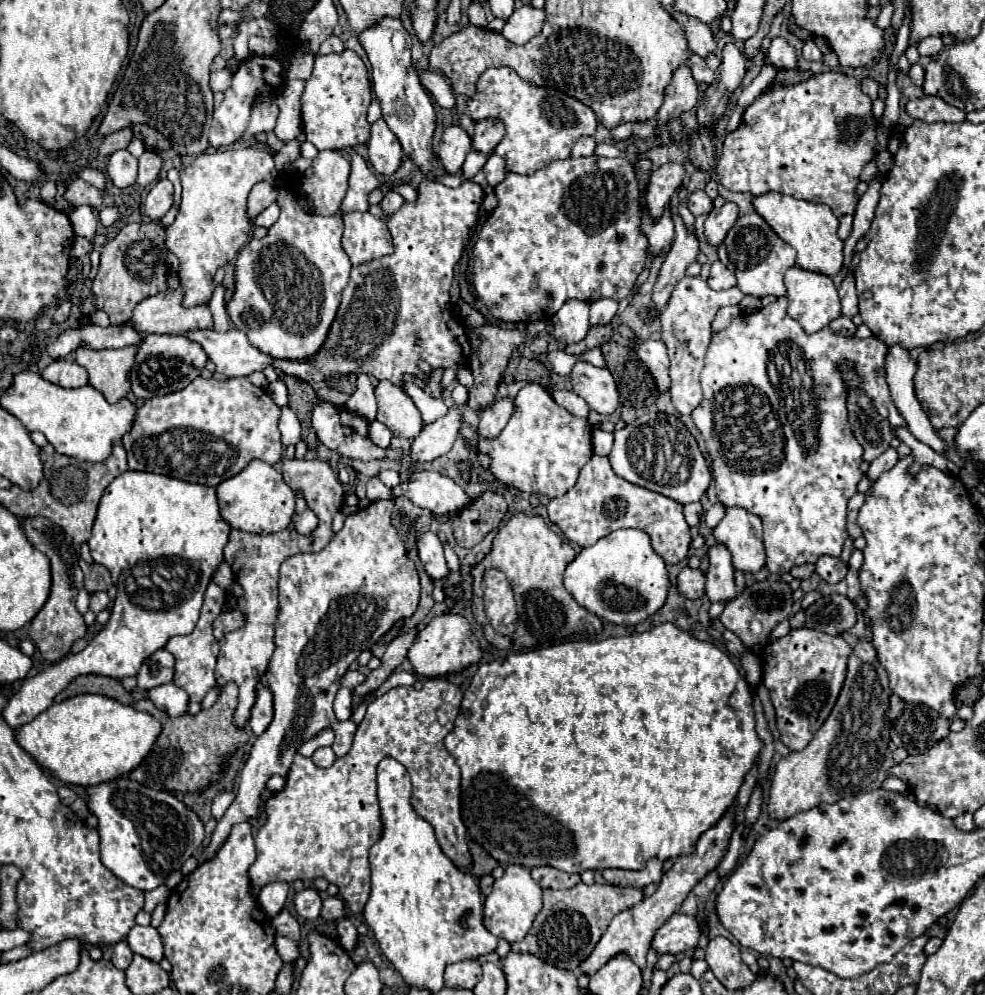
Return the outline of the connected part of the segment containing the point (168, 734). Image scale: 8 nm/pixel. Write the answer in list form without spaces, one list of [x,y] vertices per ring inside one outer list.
[[[230,681],[224,685],[218,701],[196,715],[182,715],[182,717],[168,717],[150,701],[140,699],[134,703],[134,709],[146,711],[152,717],[156,717],[162,723],[162,735],[156,741],[156,747],[152,753],[142,761],[138,769],[134,769],[128,777],[132,781],[138,781],[146,787],[160,789],[160,791],[182,791],[182,793],[194,793],[204,791],[226,775],[230,767],[230,759],[238,749],[242,749],[248,743],[248,733],[234,723],[234,711],[238,705],[238,689],[236,683]]]

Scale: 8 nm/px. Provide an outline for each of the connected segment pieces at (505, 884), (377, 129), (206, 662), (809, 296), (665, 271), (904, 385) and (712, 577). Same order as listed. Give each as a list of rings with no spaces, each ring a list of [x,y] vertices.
[[[508,865],[504,869],[504,875],[498,881],[494,881],[492,893],[486,897],[484,925],[492,935],[502,937],[510,943],[522,941],[530,931],[532,921],[540,909],[542,909],[542,889],[540,885],[536,885],[536,881],[532,881],[530,869],[524,869],[520,865]]]
[[[378,119],[372,125],[368,139],[368,161],[378,175],[390,177],[402,165],[402,147],[398,137],[388,129],[384,119]]]
[[[210,583],[206,589],[206,595],[204,595],[204,605],[202,605],[202,613],[196,623],[196,629],[186,637],[172,637],[164,647],[166,651],[170,651],[176,657],[174,683],[188,693],[190,701],[202,701],[206,697],[206,693],[216,685],[214,665],[216,665],[216,657],[218,657],[220,647],[212,635],[212,623],[220,615],[224,599],[226,599],[226,593],[216,583]]]
[[[794,265],[786,271],[784,283],[788,289],[788,293],[786,293],[788,315],[794,321],[800,321],[800,327],[804,329],[804,333],[812,335],[812,333],[828,327],[830,321],[834,321],[836,317],[840,317],[840,299],[838,299],[838,291],[836,291],[830,277],[820,275],[820,273],[812,273],[812,271],[804,271],[798,265]]]
[[[672,213],[672,221],[674,221],[674,227],[676,227],[676,239],[674,239],[674,243],[672,243],[672,247],[670,247],[670,251],[666,255],[666,261],[660,267],[658,279],[654,283],[652,301],[650,301],[650,313],[644,319],[646,325],[650,325],[654,321],[654,317],[664,309],[664,305],[670,299],[672,289],[684,277],[686,267],[690,263],[694,263],[696,255],[698,255],[698,239],[688,233],[688,229],[684,227],[678,213]]]
[[[900,343],[890,345],[890,347],[888,347],[888,357],[886,357],[886,361],[884,361],[884,369],[886,369],[886,381],[888,381],[890,397],[892,397],[892,401],[894,401],[894,405],[896,405],[896,409],[900,411],[900,415],[904,417],[908,431],[910,431],[918,441],[922,441],[922,443],[926,443],[928,447],[932,447],[938,455],[946,455],[946,451],[948,451],[946,441],[938,435],[938,429],[934,429],[934,425],[930,423],[926,411],[922,409],[920,401],[916,399],[916,393],[914,393],[916,361],[912,361],[910,351],[904,349],[904,345],[900,345]]]
[[[720,543],[708,547],[710,569],[706,573],[706,595],[710,601],[734,599],[736,585],[734,585],[734,565],[732,555]]]

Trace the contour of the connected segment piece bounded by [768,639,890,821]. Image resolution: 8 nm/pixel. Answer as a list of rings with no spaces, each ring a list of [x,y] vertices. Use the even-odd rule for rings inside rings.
[[[860,639],[848,659],[848,677],[830,717],[804,751],[790,753],[776,765],[768,801],[770,819],[784,821],[820,803],[836,803],[844,797],[854,797],[876,781],[890,743],[890,721],[886,717],[888,697],[890,685],[886,669],[880,665],[874,645]]]

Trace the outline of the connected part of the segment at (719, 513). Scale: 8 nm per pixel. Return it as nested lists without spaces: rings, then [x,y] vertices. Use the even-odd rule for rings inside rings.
[[[716,503],[716,505],[712,505],[712,507],[706,511],[706,517],[704,517],[706,525],[708,525],[710,529],[714,529],[714,527],[720,523],[720,519],[724,517],[724,511],[726,511],[726,507],[724,507],[722,503]]]

